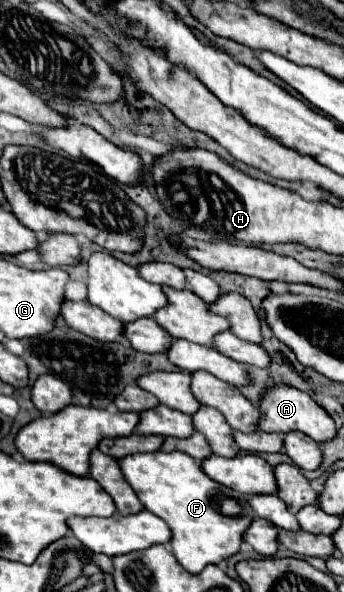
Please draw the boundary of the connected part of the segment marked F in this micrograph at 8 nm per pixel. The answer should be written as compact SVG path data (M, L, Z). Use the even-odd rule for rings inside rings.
M147 452L147 454L137 454L137 456L129 456L125 460L119 460L121 470L127 478L127 482L133 486L135 494L139 496L141 504L145 506L145 510L153 512L155 516L159 516L161 520L165 520L173 532L173 540L169 542L173 556L177 558L177 562L191 574L199 574L207 564L219 564L221 560L227 560L229 556L239 552L239 546L243 542L243 534L247 532L247 528L251 526L251 522L257 518L257 514L253 512L253 508L249 506L247 498L231 488L225 488L221 484L217 484L215 480L211 480L203 468L199 460L193 460L191 456L185 456L183 452ZM227 500L235 500L241 506L241 514L239 516L227 516L221 506Z

